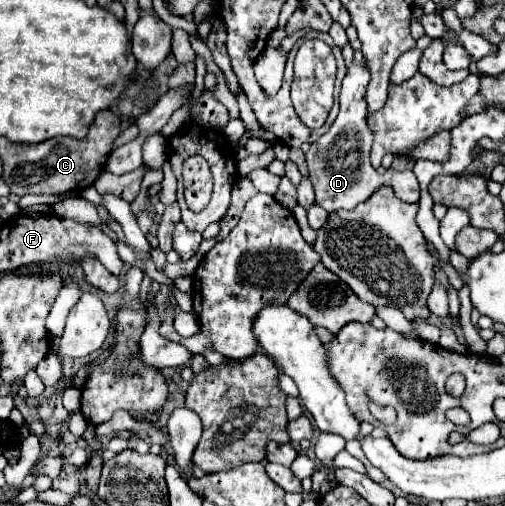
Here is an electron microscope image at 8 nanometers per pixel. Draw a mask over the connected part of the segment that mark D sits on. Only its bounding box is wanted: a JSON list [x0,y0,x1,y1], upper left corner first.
[306,61,420,211]

